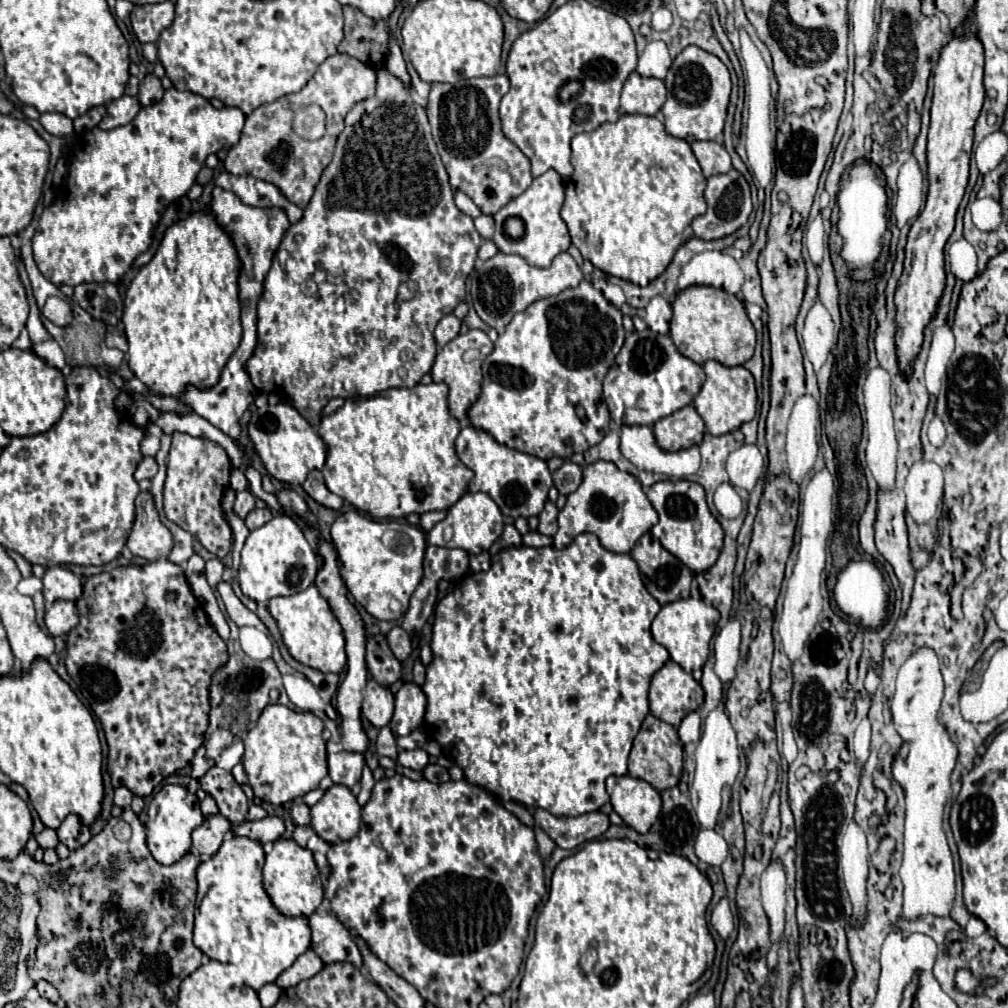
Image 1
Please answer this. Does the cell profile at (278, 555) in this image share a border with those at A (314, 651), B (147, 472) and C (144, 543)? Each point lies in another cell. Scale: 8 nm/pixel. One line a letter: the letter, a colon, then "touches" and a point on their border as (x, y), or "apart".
A: touches (290, 595)
B: apart
C: apart

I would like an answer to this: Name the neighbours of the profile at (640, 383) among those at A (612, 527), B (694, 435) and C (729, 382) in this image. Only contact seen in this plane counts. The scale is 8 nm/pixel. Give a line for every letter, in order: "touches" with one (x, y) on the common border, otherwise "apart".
A: apart
B: touches (672, 413)
C: touches (702, 385)

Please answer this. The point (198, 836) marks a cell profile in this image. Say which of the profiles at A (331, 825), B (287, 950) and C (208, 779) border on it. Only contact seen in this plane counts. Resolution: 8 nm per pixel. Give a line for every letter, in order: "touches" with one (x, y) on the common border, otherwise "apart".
A: apart
B: touches (215, 852)
C: touches (225, 818)

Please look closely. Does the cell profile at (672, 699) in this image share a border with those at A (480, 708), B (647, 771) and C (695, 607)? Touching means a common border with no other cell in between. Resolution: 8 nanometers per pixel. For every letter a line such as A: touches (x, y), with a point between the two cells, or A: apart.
A: touches (650, 683)
B: touches (661, 720)
C: touches (680, 666)

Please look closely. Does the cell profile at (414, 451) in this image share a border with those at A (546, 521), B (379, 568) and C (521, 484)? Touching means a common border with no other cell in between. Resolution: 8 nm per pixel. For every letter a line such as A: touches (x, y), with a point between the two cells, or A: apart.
A: apart
B: touches (388, 518)
C: touches (461, 460)

